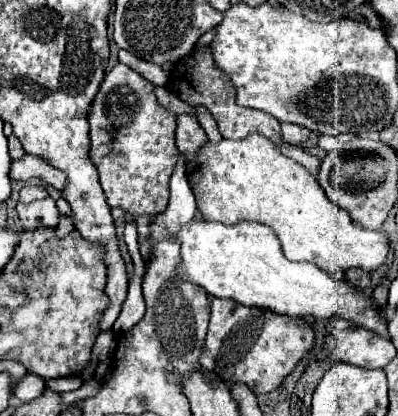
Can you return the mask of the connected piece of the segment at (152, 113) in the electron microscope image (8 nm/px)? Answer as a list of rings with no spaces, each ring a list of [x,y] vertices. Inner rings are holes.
[[[116,64],[94,96],[88,120],[88,156],[100,174],[108,206],[118,206],[134,218],[164,212],[168,204],[168,182],[180,152],[174,144],[176,114],[156,100],[154,86],[128,66]]]

